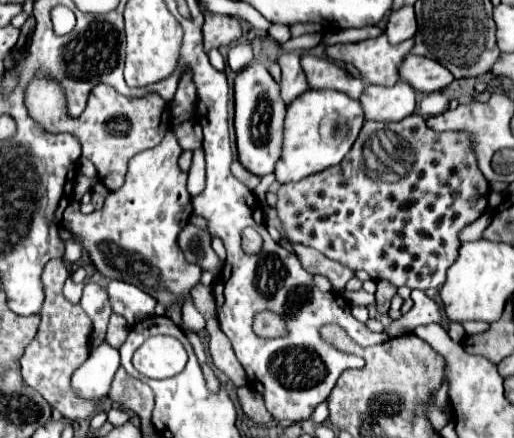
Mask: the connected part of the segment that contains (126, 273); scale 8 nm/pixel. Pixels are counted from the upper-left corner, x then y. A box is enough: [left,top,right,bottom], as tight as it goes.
[62,129,200,307]

